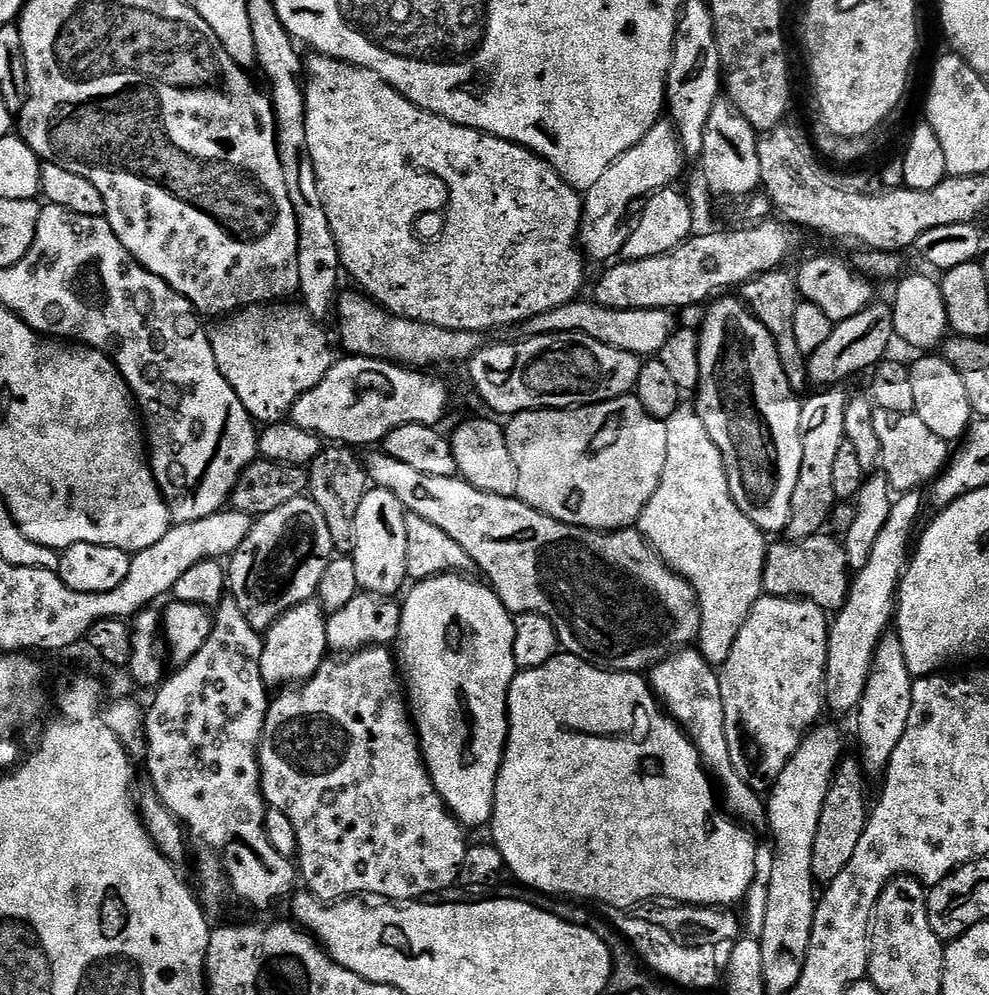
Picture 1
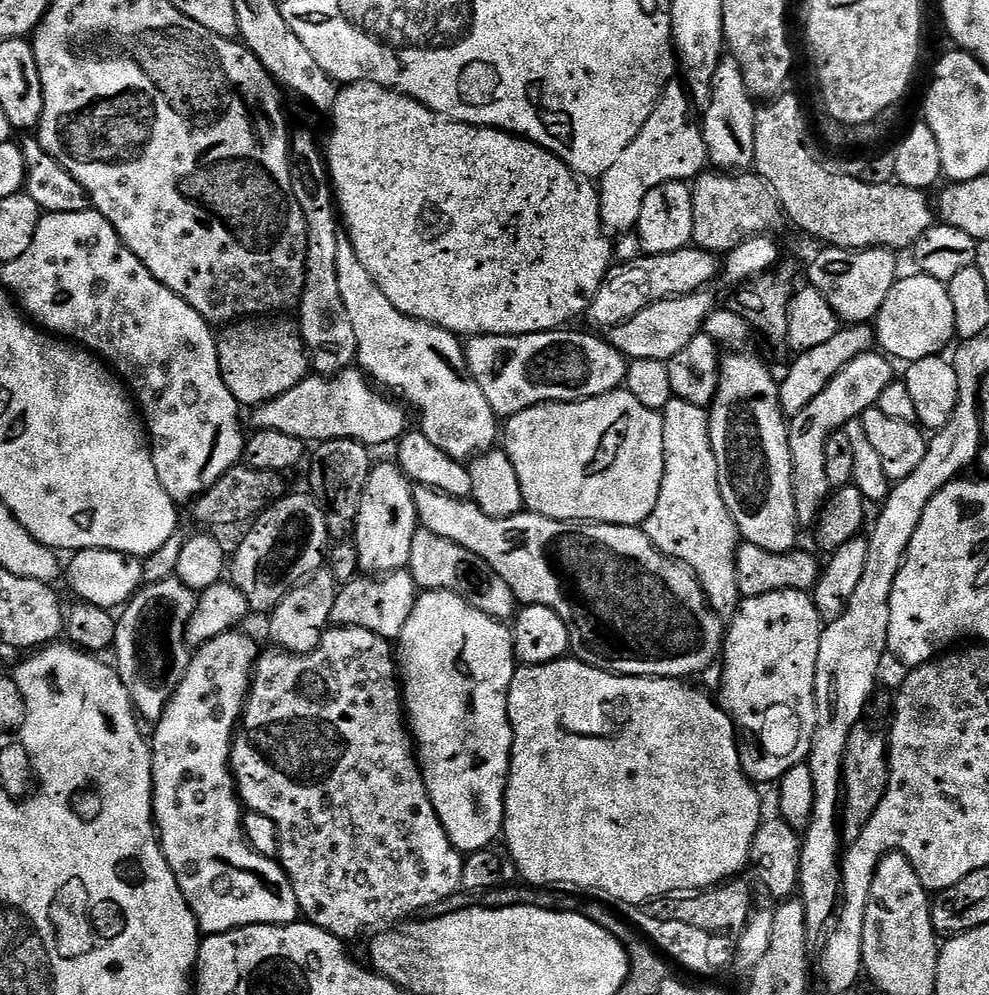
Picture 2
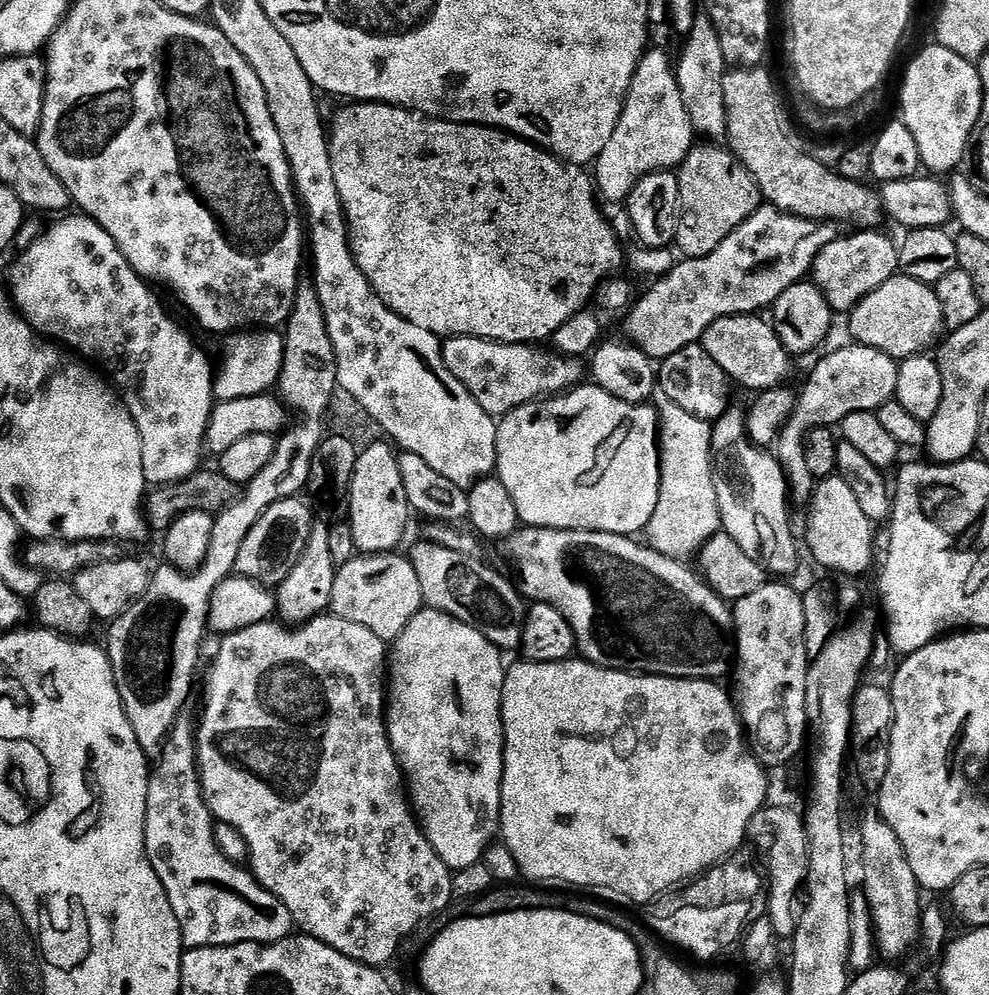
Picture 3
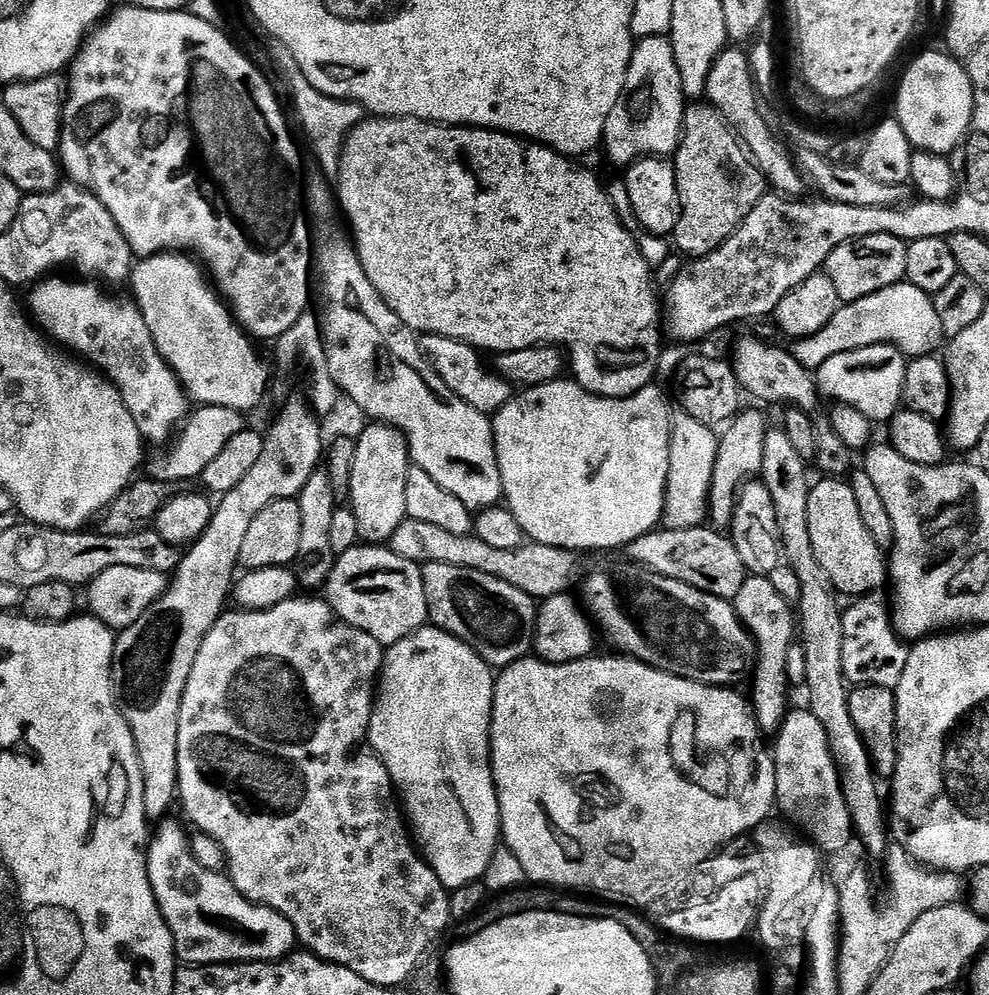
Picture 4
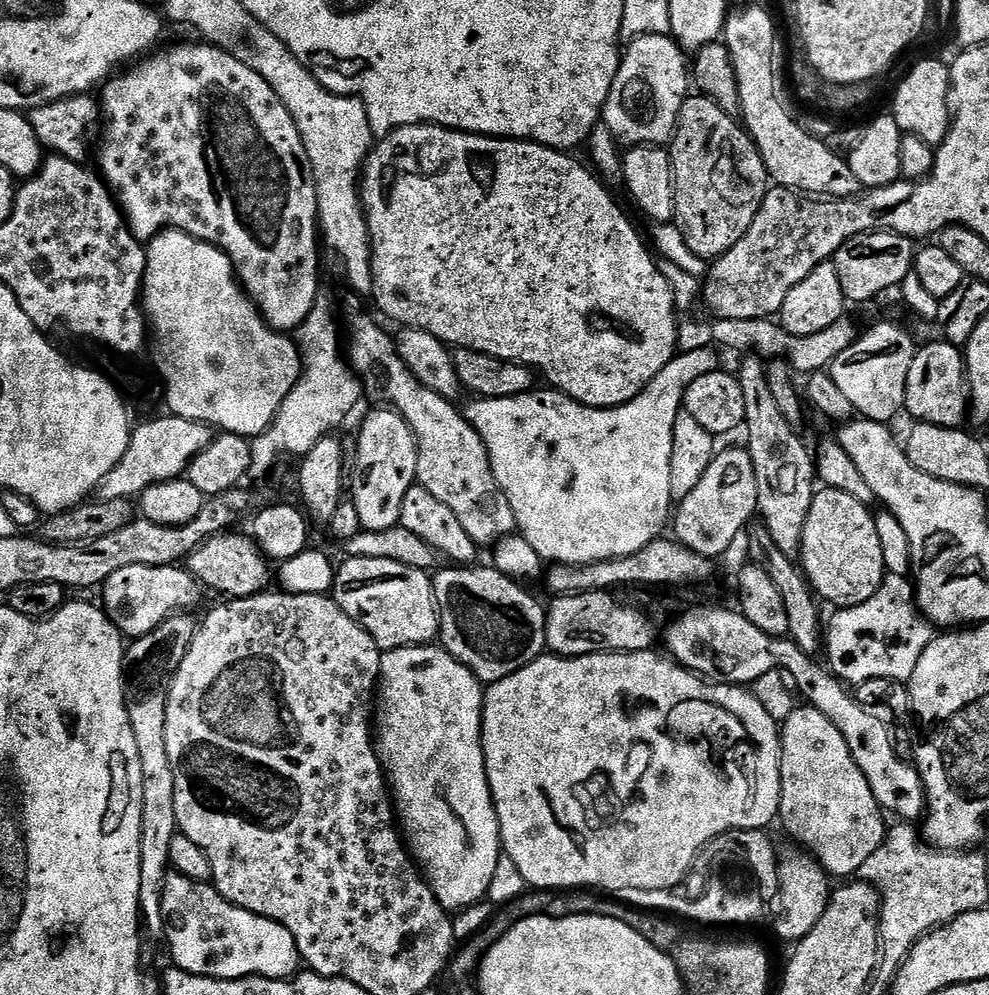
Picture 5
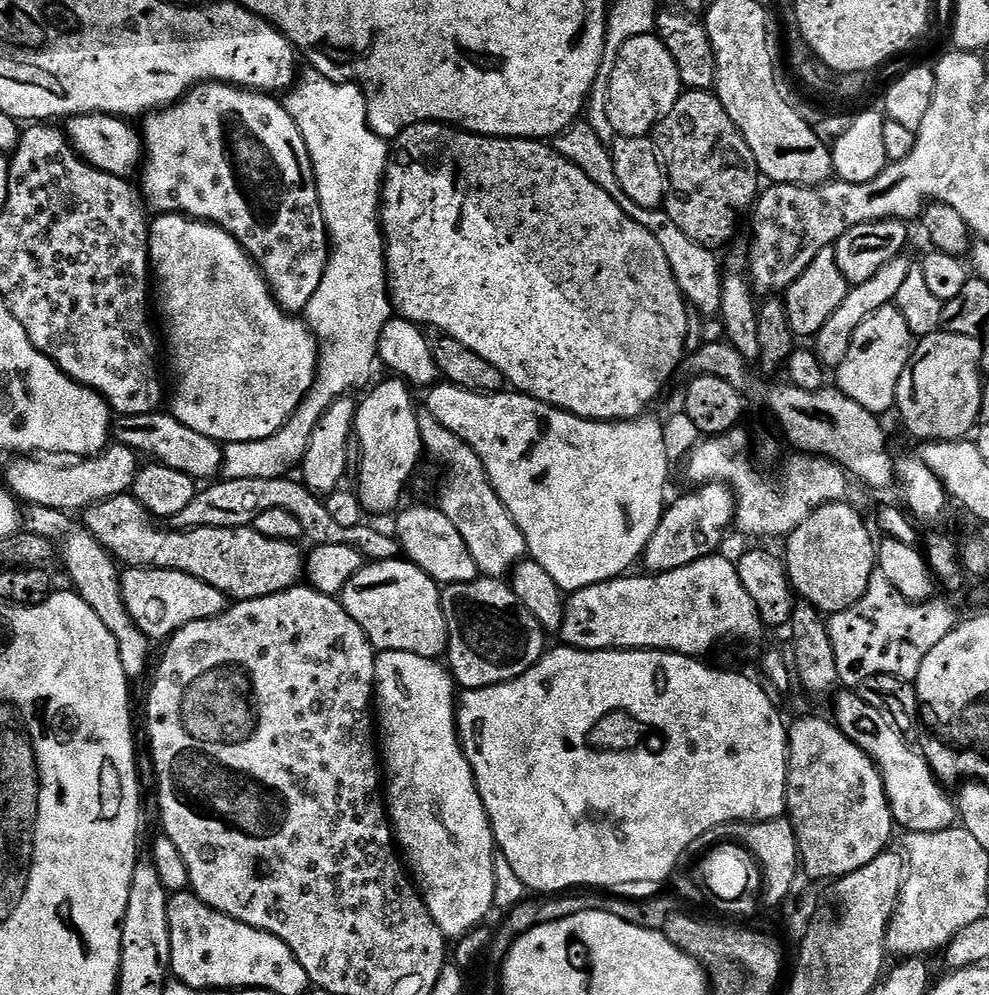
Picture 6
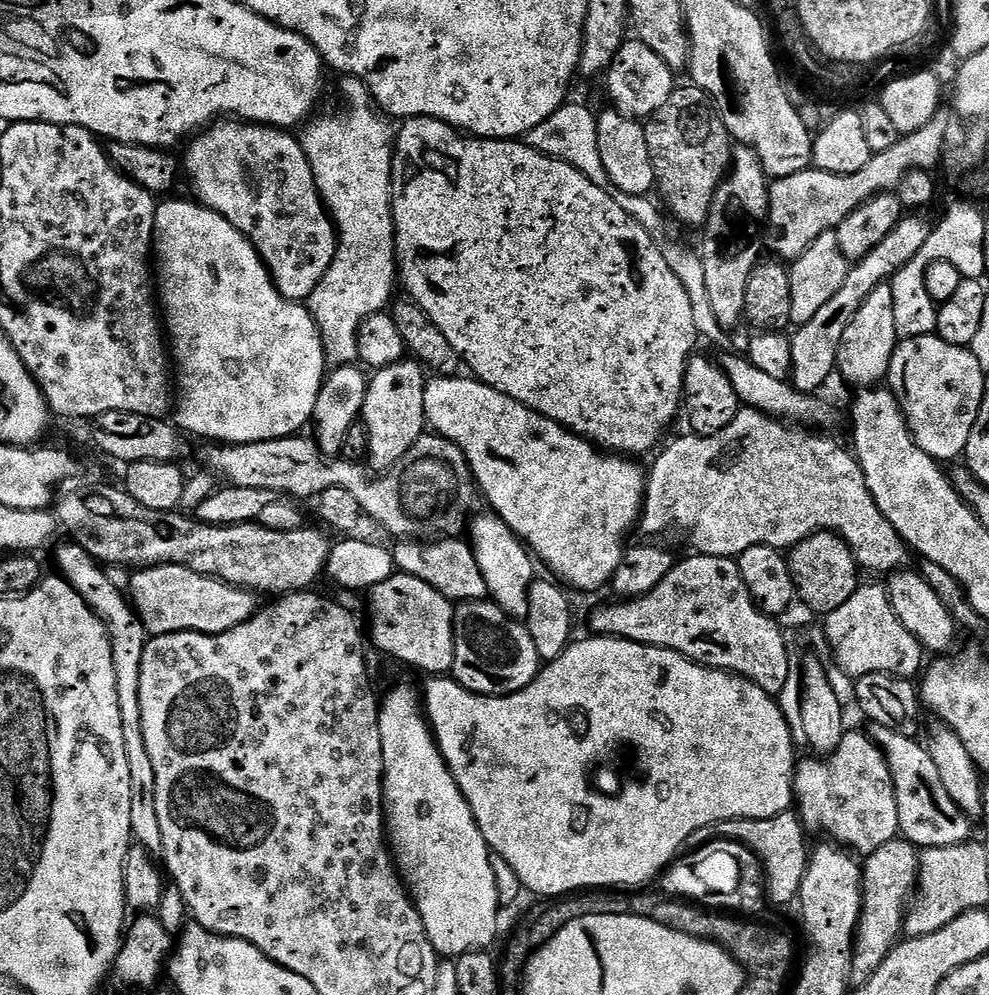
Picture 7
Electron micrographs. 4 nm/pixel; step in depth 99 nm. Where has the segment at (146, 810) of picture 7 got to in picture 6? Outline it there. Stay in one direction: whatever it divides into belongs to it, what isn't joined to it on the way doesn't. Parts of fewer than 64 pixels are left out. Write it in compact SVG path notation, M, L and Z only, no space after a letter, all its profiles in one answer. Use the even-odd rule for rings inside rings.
M24 504L22 508L22 528L30 534L42 534L42 538L52 541L58 549L58 556L64 559L64 568L72 579L71 587L98 614L106 630L114 634L114 642L118 644L118 658L122 662L122 670L128 675L129 681L136 679L148 668L148 647L150 641L142 634L140 627L130 618L130 610L126 610L120 585L121 569L117 561L109 556L108 551L100 545L83 523L72 521L73 517L62 510L50 510L48 506Z

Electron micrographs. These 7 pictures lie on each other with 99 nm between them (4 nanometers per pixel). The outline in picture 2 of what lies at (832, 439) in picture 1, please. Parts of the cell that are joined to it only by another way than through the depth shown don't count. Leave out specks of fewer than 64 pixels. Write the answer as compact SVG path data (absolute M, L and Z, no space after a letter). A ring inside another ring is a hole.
M879 351L863 352L862 355L854 358L854 362L850 362L834 377L830 386L826 386L826 390L822 390L822 394L818 394L818 398L814 398L810 402L810 406L806 406L806 410L802 410L797 416L791 417L788 426L788 441L792 455L792 489L794 490L794 510L796 511L797 525L815 525L820 519L824 505L828 503L830 489L826 482L826 454L824 451L830 434L841 431L848 421L863 416L867 408L874 408L879 405L882 390L886 390L886 386L890 386L894 379L892 365L894 365L893 361Z

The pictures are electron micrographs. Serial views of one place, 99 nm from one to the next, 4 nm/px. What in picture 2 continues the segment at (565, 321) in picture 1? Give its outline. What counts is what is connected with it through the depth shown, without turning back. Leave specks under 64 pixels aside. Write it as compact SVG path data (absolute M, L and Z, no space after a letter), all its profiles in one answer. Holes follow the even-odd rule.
M711 291L692 292L689 296L675 296L657 304L646 306L634 318L607 329L606 339L629 361L663 360L667 362L683 350L690 338L701 335L703 320L714 309Z

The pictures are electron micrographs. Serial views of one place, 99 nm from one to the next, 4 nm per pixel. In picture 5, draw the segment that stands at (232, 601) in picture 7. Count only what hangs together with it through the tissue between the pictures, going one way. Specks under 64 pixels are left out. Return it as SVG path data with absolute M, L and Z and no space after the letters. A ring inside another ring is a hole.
M126 566L123 570L114 570L110 578L102 585L104 592L103 611L108 613L112 625L120 631L120 635L125 638L135 638L145 636L158 627L163 620L167 620L173 614L183 613L185 610L192 610L200 600L201 585L196 577L191 576L187 570L180 566L167 568L166 566Z

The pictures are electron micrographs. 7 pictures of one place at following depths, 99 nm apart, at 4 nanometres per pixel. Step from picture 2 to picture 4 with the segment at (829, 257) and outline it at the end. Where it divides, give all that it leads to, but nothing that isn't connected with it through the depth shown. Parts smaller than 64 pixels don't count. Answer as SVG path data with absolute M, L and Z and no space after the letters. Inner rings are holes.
M870 234L838 246L831 254L826 265L826 275L834 282L838 298L845 304L856 299L878 294L888 286L894 286L907 277L906 254L908 244L890 234Z

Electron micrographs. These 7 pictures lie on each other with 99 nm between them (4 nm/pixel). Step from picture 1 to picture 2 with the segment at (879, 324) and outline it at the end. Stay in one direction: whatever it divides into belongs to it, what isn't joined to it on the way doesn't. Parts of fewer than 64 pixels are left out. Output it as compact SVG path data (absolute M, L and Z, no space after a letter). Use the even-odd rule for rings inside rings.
M871 323L854 324L851 326L841 327L840 331L830 338L822 346L814 346L814 350L806 350L795 357L796 361L788 368L784 380L779 381L780 385L780 405L784 411L785 417L791 418L797 416L830 382L839 372L844 369L850 362L854 362L856 356L862 355L863 352L873 351L877 347L876 329Z

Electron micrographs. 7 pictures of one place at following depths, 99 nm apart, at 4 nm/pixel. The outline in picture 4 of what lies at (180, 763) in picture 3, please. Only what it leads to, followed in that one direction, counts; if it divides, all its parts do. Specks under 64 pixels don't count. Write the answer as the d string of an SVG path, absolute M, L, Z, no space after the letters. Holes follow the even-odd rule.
M165 818L159 821L157 830L155 829L154 835L151 837L150 843L146 849L148 853L148 877L150 878L150 886L156 895L158 906L162 910L162 914L166 918L166 922L172 931L172 937L176 943L176 955L185 965L190 964L238 964L247 962L249 960L282 960L285 956L289 955L297 947L298 941L296 939L296 931L294 926L290 926L290 922L282 914L278 914L274 910L270 910L264 904L257 904L254 900L248 900L244 895L238 891L234 886L234 882L223 871L216 871L214 869L207 869L198 862L198 858L192 853L192 842L189 833L184 833L185 825L178 821L172 820L173 818Z

